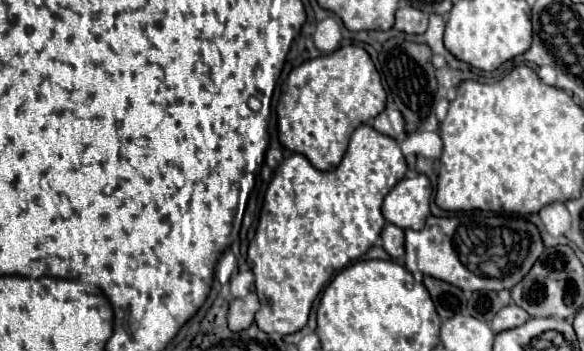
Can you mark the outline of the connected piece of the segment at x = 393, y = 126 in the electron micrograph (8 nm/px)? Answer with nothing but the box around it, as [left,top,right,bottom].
[372,108,405,139]

